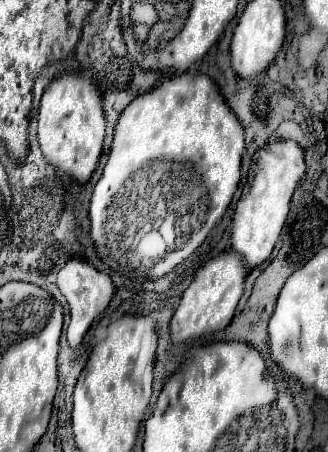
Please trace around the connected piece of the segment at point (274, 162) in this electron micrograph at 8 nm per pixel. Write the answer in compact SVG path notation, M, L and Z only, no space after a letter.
M291 140L269 142L265 148L255 152L255 172L247 182L233 214L233 232L231 232L231 248L241 254L245 266L253 270L261 262L265 262L279 238L279 232L289 214L289 202L297 182L305 172L303 150Z

